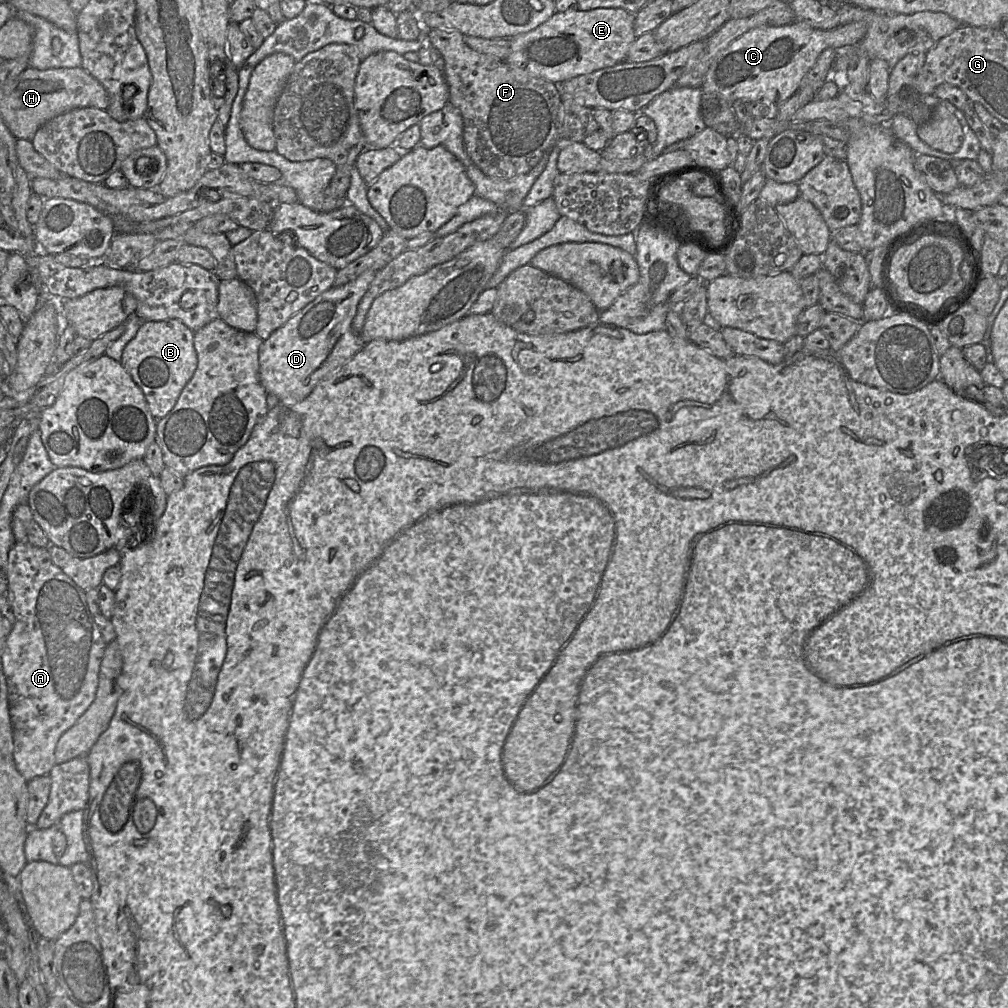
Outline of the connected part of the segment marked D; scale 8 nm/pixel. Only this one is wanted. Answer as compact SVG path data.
M367 270L345 285L333 286L262 341L259 377L267 393L276 395L282 403L301 401L363 347L363 340L352 329L352 321L375 275L376 271Z

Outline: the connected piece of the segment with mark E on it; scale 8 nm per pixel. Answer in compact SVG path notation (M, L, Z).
M596 8L588 11L555 12L547 21L535 29L507 38L511 42L511 52L506 62L527 73L561 84L571 78L592 73L594 71L615 66L626 60L631 44L636 40L634 34L635 14L622 8Z

